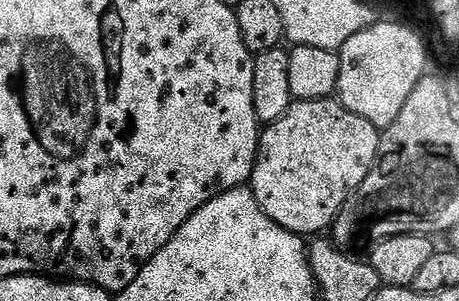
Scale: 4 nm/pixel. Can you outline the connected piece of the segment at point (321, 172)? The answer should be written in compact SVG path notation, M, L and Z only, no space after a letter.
M339 100L296 101L261 132L250 188L262 211L286 231L320 235L335 221L346 199L370 175L381 130L354 115Z

